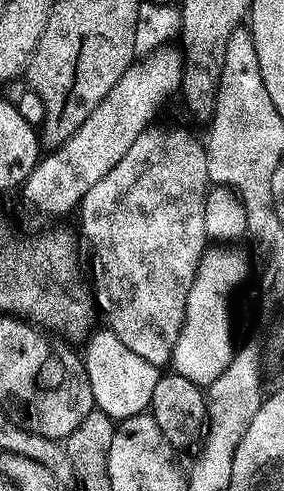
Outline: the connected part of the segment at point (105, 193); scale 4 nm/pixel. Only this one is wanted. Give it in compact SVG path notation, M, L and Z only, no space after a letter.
M149 125L139 136L139 140L135 140L135 144L131 144L131 148L127 148L123 160L119 160L119 164L115 164L115 168L111 168L111 172L107 172L107 176L103 176L103 180L99 180L99 184L95 184L95 188L91 188L91 192L87 192L87 196L81 199L79 207L81 226L79 225L79 230L84 239L87 242L89 240L90 244L93 245L93 252L96 255L93 262L93 274L91 270L92 279L93 276L97 279L97 286L95 282L95 302L98 309L104 315L107 314L108 329L131 352L145 357L147 361L159 368L163 366L163 362L168 363L170 361L176 340L180 336L181 326L185 323L188 293L191 292L192 282L195 280L201 257L205 254L207 243L210 241L210 236L204 228L204 202L211 183L207 172L207 156L202 139L200 137L197 139L195 135L188 134L187 131L180 130L177 126L157 125Z

